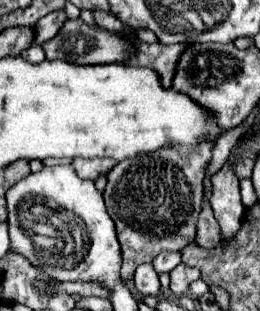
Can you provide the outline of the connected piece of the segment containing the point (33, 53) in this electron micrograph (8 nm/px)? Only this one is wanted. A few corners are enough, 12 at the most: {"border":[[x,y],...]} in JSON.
{"border":[[39,44],[29,46],[21,56],[31,64],[45,60]]}

